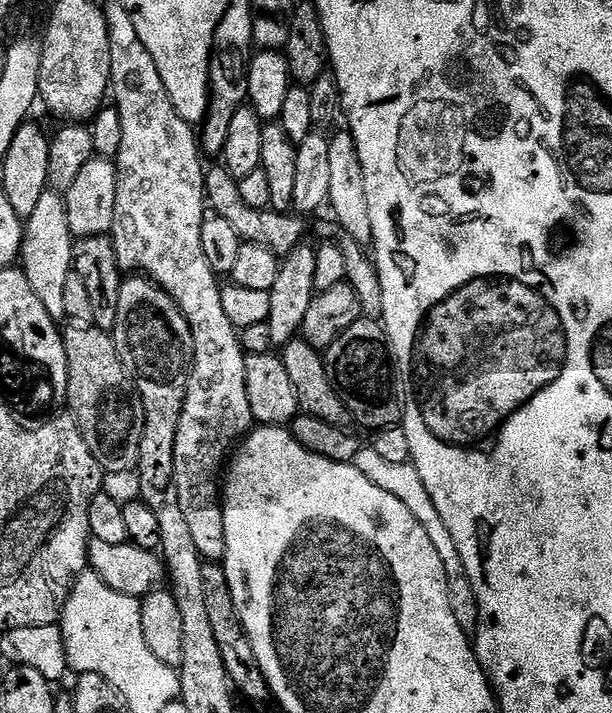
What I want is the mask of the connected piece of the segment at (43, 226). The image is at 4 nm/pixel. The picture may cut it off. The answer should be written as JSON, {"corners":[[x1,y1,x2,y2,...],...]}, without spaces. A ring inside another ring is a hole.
{"corners":[[51,190,38,198,38,206,34,214,30,214,28,220,23,221,24,241,20,247,18,257,26,274,26,282,30,282,34,294,46,306,46,312,50,318,57,322,63,321,66,317,66,306,62,302,62,294,66,290,66,278,72,273,72,245,74,237,70,230,70,218,66,218,66,202,63,195]]}

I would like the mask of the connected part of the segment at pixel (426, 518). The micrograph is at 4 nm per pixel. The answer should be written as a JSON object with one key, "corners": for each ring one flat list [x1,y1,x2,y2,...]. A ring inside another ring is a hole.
{"corners":[[362,446,358,450,354,463,359,472,366,474,366,478,370,478,370,482,374,482,374,486,382,486,382,490,394,494,394,498,398,498,398,502,402,502,402,506,406,506,406,510,410,510,410,514,414,514,414,518,418,518,418,522,422,522,422,530,426,530,426,534,430,534,430,542,434,542,434,550,438,550,438,558,442,558,442,566,446,570,446,578,448,579,450,606,458,618,458,626,462,626,464,632,475,633,480,615,478,614,474,586,470,586,466,566,462,566,458,546,454,542,454,538,450,538,450,530,446,530,446,522,442,522,442,514,438,514,430,494,426,494,422,474,418,474,418,470,410,462,407,464,385,462,371,446]]}

